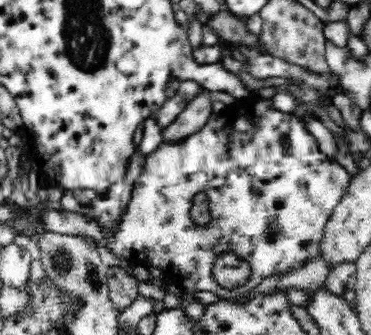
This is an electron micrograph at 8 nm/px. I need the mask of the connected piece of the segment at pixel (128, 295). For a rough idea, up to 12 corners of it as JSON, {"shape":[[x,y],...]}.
{"shape":[[110,266],[108,288],[123,311],[139,295],[140,284],[125,268]]}

